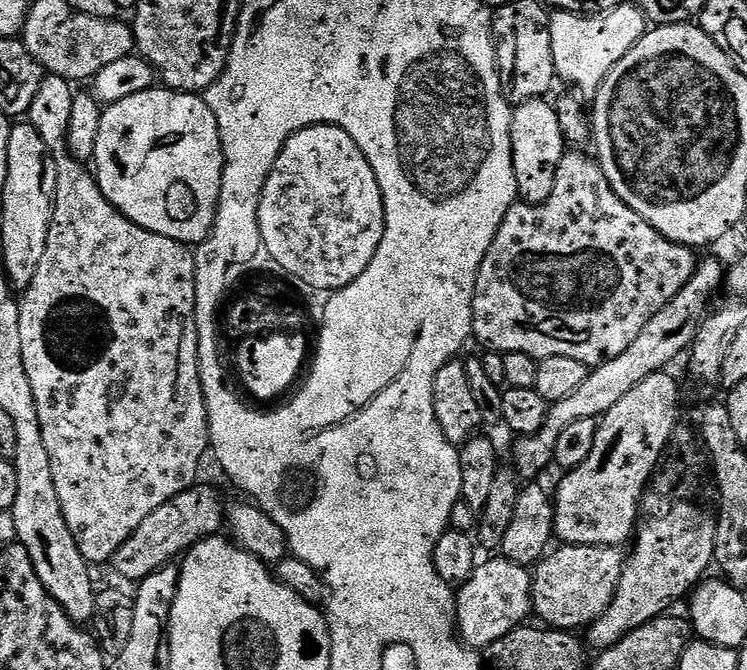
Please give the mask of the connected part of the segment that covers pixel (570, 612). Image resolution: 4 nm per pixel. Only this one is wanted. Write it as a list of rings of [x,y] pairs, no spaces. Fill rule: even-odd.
[[[569,544],[549,551],[544,559],[535,565],[532,577],[532,612],[540,615],[545,625],[561,630],[587,629],[593,621],[612,604],[614,594],[620,585],[624,569],[625,553],[620,548],[595,548],[581,544]]]

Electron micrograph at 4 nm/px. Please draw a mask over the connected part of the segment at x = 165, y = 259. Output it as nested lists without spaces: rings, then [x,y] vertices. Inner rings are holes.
[[[51,74],[45,75],[42,86],[38,86],[38,94],[34,94],[34,102],[30,106],[30,110],[26,113],[27,123],[34,126],[34,130],[38,130],[38,134],[42,134],[42,138],[46,142],[51,159],[56,165],[56,196],[52,199],[52,221],[50,222],[50,230],[46,238],[46,250],[42,253],[42,262],[38,262],[38,270],[34,273],[34,282],[30,282],[30,286],[23,289],[22,299],[19,301],[20,306],[20,329],[22,330],[22,362],[26,366],[26,378],[30,378],[30,390],[34,390],[34,406],[38,406],[38,426],[42,426],[42,442],[46,442],[46,454],[50,454],[50,471],[54,474],[54,490],[58,490],[58,502],[62,506],[62,514],[66,518],[66,526],[70,526],[70,534],[74,534],[74,542],[78,542],[78,550],[84,555],[85,560],[89,565],[96,566],[103,562],[111,561],[112,555],[118,550],[118,546],[122,546],[122,542],[126,542],[126,538],[130,538],[130,534],[134,534],[134,530],[138,530],[138,526],[142,526],[142,522],[146,522],[146,518],[150,518],[150,514],[154,514],[154,510],[158,510],[158,506],[162,506],[166,502],[170,502],[178,494],[182,494],[186,489],[197,483],[200,472],[200,463],[204,460],[204,452],[209,451],[210,441],[208,439],[208,411],[206,410],[206,398],[202,390],[202,382],[200,381],[200,359],[198,358],[198,334],[196,333],[196,257],[193,249],[182,242],[174,242],[174,238],[162,238],[162,234],[154,234],[150,230],[146,230],[142,226],[138,226],[134,222],[130,222],[123,214],[117,212],[112,203],[105,198],[102,190],[98,186],[95,175],[91,171],[88,172],[81,161],[76,160],[68,150],[68,131],[70,130],[70,110],[74,106],[74,84],[73,81],[54,76]]]

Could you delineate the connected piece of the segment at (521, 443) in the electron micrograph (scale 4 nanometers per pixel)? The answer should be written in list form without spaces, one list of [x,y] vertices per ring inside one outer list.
[[[701,259],[686,286],[682,286],[682,290],[678,290],[678,294],[674,294],[674,298],[670,298],[670,302],[666,302],[658,314],[648,319],[646,326],[642,326],[642,334],[638,334],[638,338],[634,338],[634,342],[626,346],[622,354],[618,354],[618,358],[610,358],[603,364],[595,365],[589,371],[586,382],[582,382],[568,398],[562,398],[549,407],[548,421],[542,430],[533,436],[521,436],[516,440],[517,444],[512,448],[512,456],[516,459],[515,471],[521,477],[536,478],[540,471],[555,461],[558,437],[562,430],[566,430],[566,426],[570,426],[570,422],[578,422],[578,418],[596,420],[604,416],[611,408],[618,406],[618,402],[622,402],[622,398],[626,398],[626,394],[630,394],[630,390],[634,390],[642,378],[650,378],[650,374],[665,371],[669,367],[667,364],[674,363],[680,355],[683,357],[691,349],[696,329],[706,315],[708,298],[719,284],[721,287],[725,276],[725,265],[720,265],[716,260]]]

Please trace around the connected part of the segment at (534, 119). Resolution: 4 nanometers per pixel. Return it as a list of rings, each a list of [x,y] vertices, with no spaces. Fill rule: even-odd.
[[[541,98],[515,105],[510,122],[510,142],[519,199],[525,204],[541,204],[550,196],[550,190],[554,190],[556,171],[566,151],[555,103],[551,99]]]

